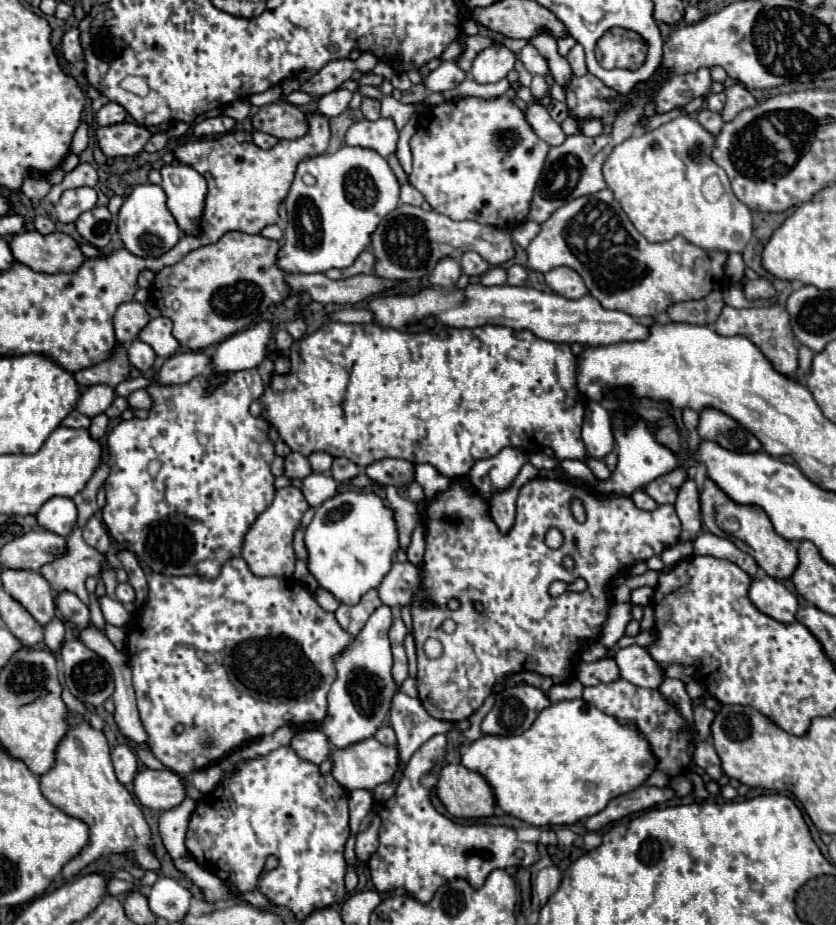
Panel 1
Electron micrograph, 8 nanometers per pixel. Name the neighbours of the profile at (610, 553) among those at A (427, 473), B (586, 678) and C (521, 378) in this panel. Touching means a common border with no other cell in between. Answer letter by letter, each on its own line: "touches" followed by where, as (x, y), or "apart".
A: touches (440, 492)
B: touches (577, 670)
C: touches (459, 476)

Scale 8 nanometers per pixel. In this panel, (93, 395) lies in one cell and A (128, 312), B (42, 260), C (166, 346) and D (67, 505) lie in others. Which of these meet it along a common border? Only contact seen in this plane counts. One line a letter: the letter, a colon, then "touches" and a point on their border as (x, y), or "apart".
A: apart
B: apart
C: apart
D: apart

